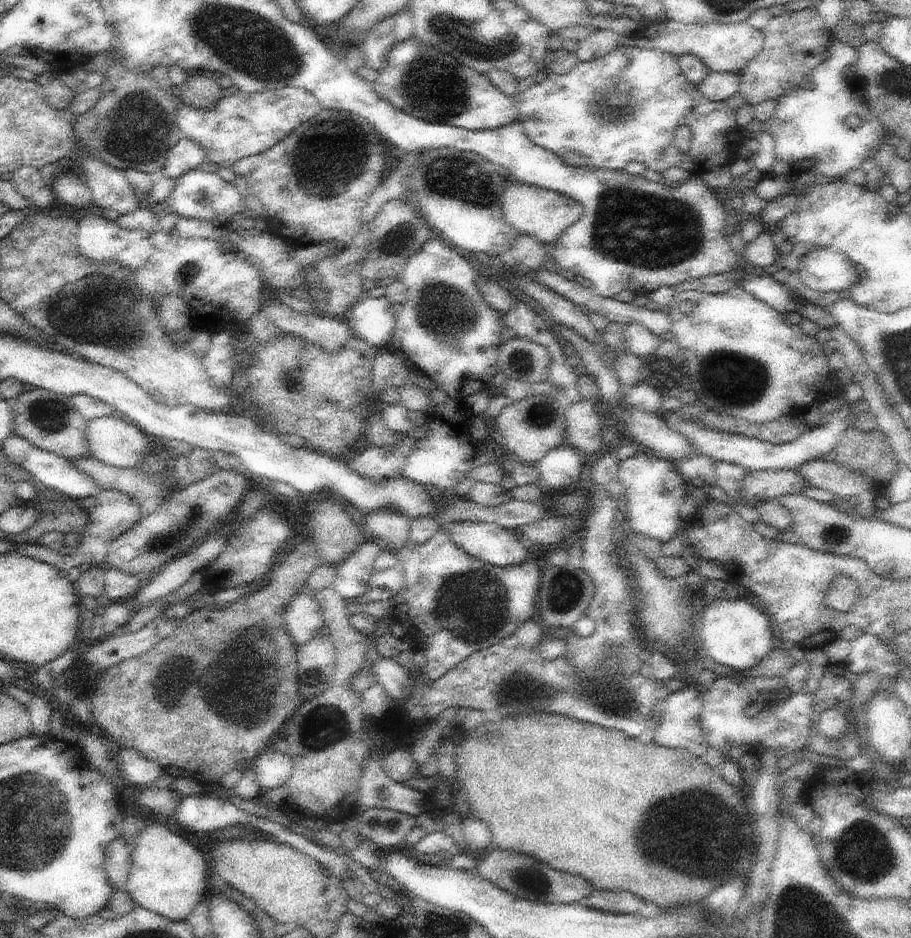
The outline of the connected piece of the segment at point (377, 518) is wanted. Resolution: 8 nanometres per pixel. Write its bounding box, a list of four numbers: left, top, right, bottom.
[363,510,411,554]

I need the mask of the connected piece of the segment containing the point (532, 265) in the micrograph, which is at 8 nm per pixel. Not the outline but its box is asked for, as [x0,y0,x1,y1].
[505,234,547,270]

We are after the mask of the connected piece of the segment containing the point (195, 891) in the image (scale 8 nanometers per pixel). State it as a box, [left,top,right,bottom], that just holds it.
[125,816,209,922]

